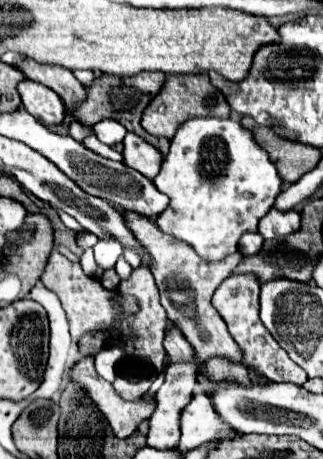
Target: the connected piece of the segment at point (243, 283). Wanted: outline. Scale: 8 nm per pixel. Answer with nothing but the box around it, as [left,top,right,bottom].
[212,274,307,386]

